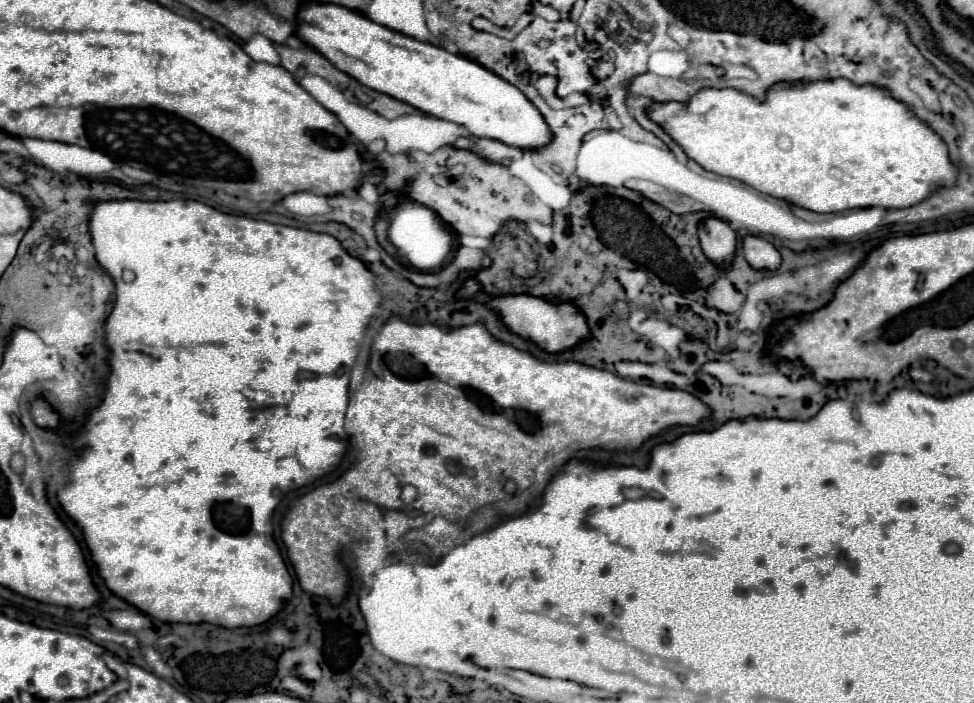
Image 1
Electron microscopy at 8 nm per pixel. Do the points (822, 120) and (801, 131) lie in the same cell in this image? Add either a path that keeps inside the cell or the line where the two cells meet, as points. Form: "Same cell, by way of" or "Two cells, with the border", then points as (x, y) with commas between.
Same cell, by way of (811, 125)

